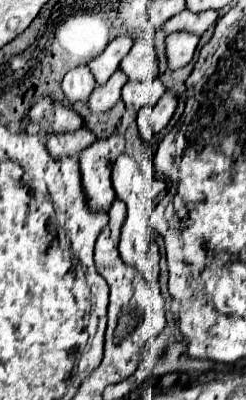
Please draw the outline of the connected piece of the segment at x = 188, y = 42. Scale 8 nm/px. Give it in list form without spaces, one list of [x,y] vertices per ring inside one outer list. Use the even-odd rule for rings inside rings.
[[[180,31],[180,33],[170,33],[166,37],[166,55],[168,55],[168,67],[170,69],[180,69],[190,63],[196,45],[200,41],[200,35]]]

